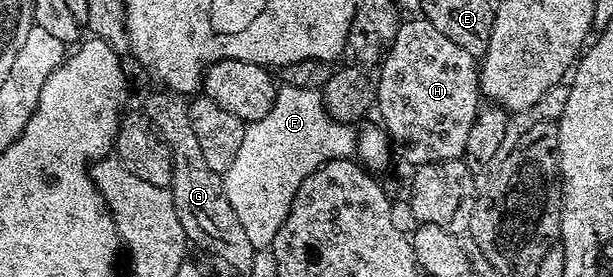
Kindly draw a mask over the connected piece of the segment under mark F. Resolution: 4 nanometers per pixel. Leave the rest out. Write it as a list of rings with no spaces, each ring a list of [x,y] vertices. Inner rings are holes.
[[[297,85],[282,86],[278,90],[271,113],[246,126],[243,145],[235,161],[223,172],[227,197],[237,216],[243,221],[243,229],[249,231],[254,248],[261,249],[276,240],[289,210],[293,207],[297,190],[301,188],[306,177],[316,173],[324,163],[350,158],[358,150],[358,138],[358,132],[350,124],[341,123],[329,115],[322,94],[311,95],[310,90],[302,90]]]

